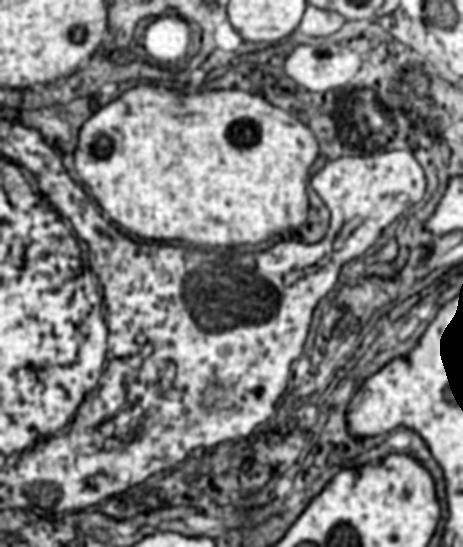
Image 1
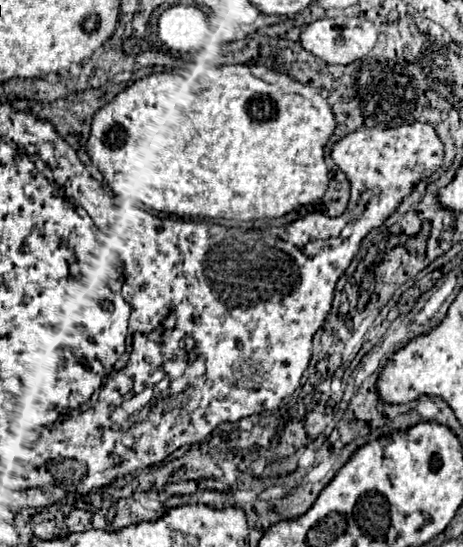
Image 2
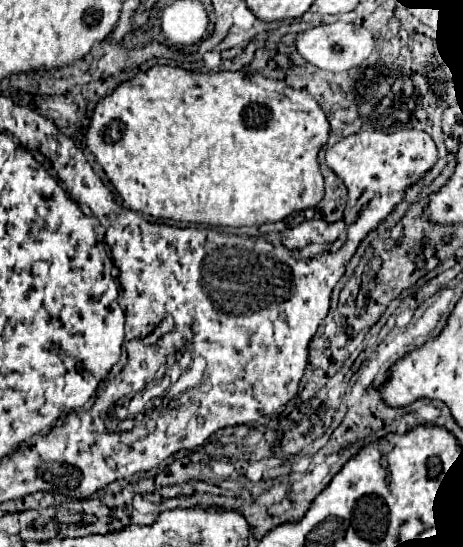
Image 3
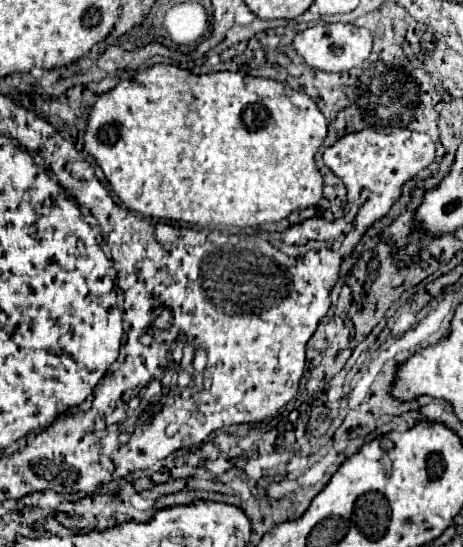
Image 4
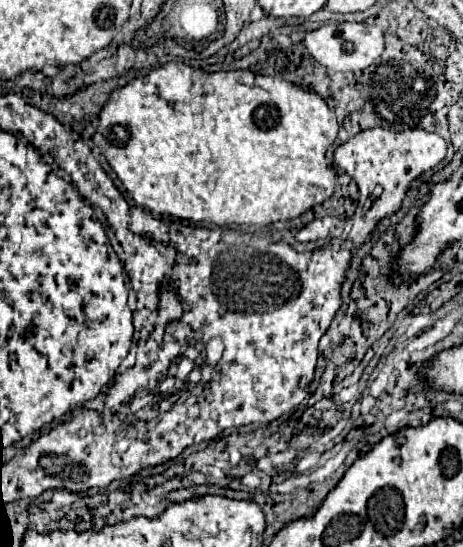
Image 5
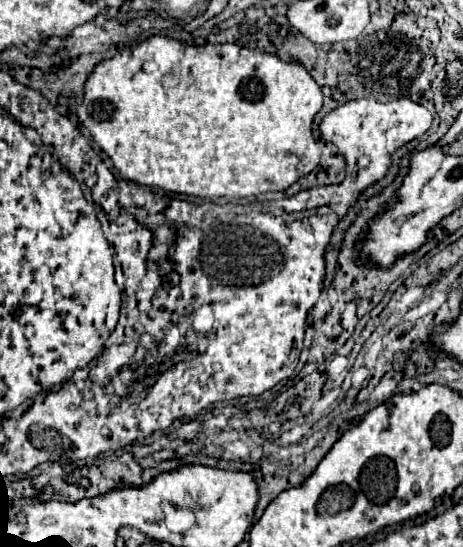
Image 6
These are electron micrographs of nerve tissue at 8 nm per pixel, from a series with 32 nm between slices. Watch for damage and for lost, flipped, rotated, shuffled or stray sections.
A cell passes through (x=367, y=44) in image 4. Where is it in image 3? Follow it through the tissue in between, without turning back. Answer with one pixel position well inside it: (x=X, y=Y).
(x=338, y=47)

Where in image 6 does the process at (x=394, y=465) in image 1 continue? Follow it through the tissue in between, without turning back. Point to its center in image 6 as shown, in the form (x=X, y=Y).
(x=405, y=459)

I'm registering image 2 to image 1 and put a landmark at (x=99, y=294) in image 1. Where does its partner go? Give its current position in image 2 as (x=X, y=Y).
(x=120, y=270)

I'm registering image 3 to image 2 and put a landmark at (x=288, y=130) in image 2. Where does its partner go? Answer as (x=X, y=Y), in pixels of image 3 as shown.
(x=285, y=136)

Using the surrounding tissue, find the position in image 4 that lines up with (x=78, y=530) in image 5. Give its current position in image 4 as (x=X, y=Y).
(x=65, y=531)

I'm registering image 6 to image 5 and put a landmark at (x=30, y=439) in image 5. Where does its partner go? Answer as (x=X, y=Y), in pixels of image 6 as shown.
(x=20, y=414)

